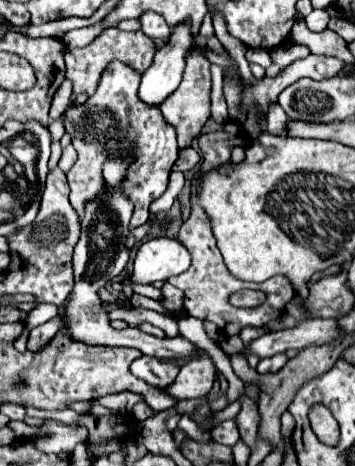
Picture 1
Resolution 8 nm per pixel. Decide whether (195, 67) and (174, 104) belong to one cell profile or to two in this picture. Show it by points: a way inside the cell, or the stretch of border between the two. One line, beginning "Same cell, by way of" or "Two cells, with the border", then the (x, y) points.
Same cell, by way of (185, 86)

